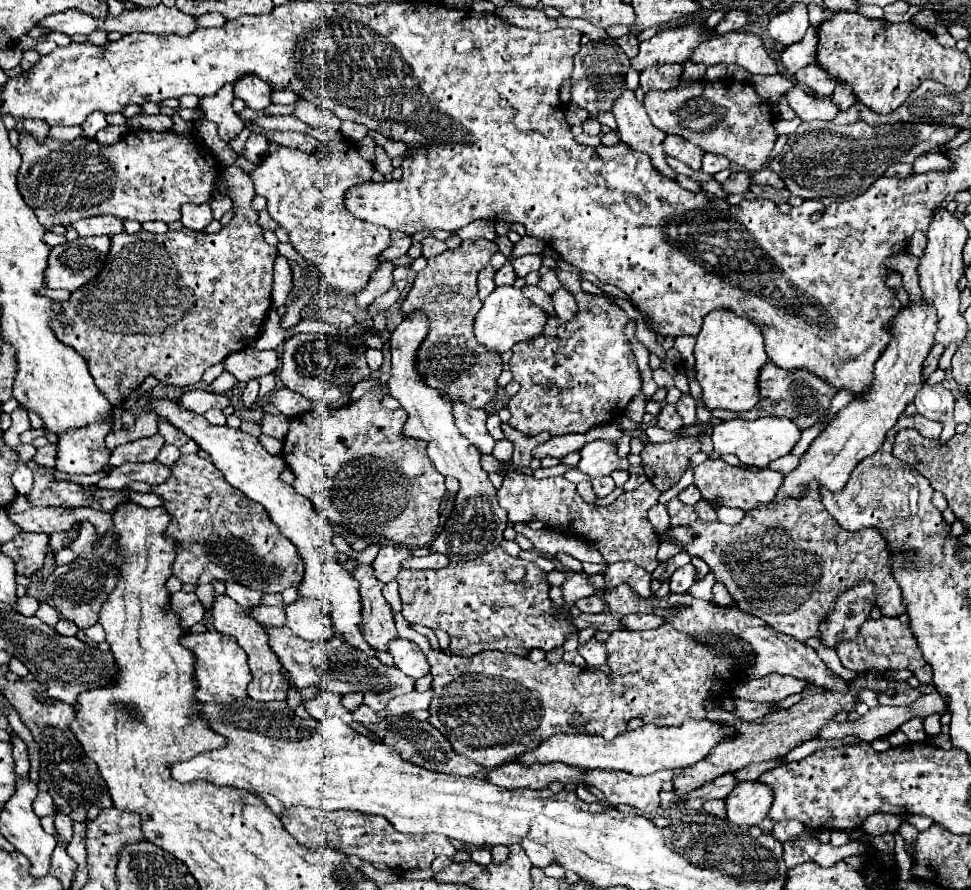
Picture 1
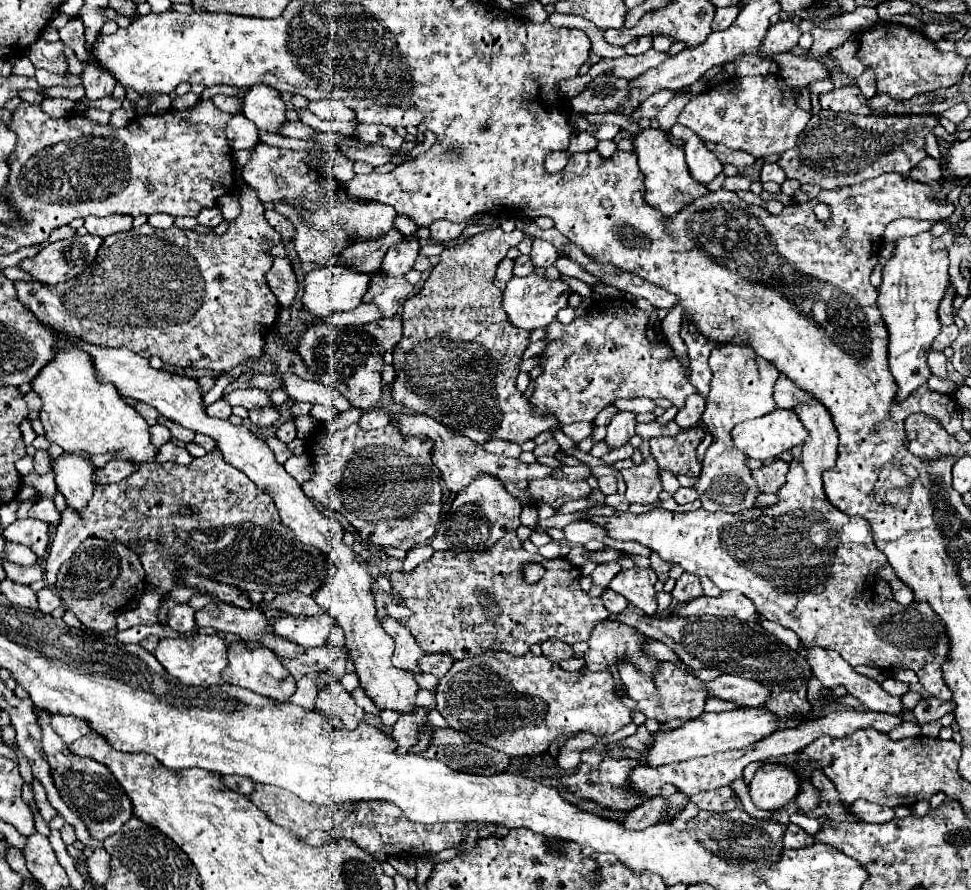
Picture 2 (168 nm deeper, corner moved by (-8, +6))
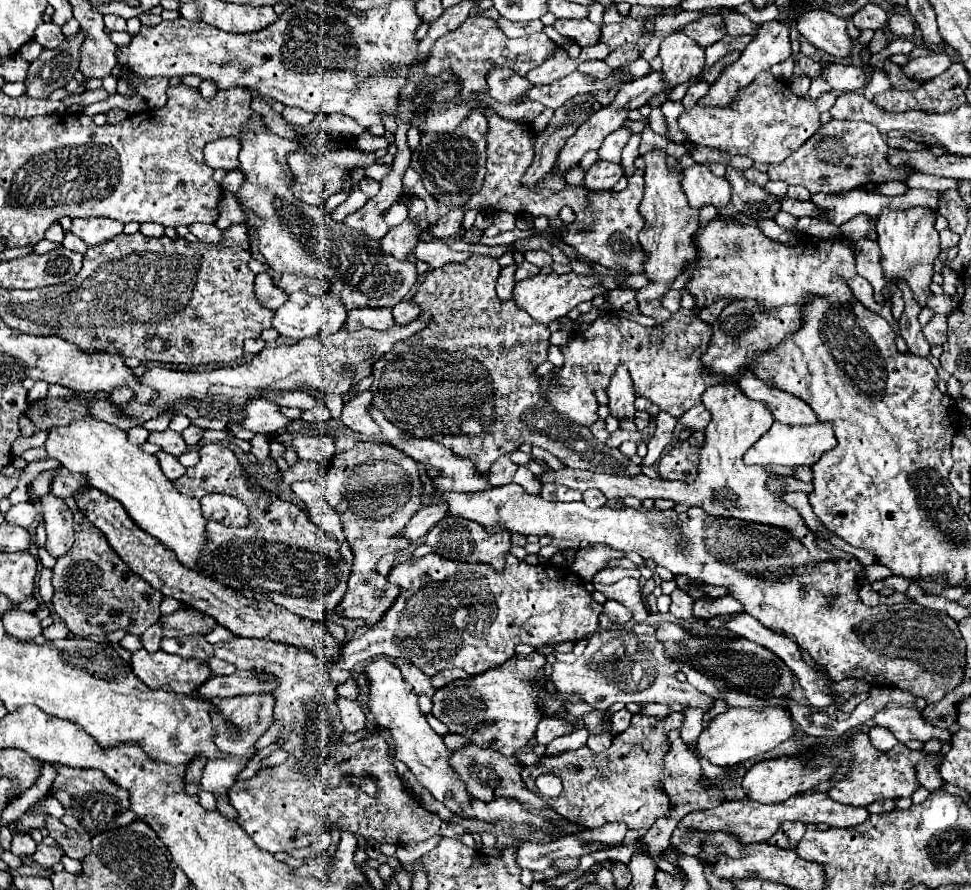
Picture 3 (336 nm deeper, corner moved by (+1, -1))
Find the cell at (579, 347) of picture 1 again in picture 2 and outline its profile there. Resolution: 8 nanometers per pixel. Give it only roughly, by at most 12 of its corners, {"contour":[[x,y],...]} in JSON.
{"contour":[[650,315],[550,323],[530,397],[562,425],[696,393]]}

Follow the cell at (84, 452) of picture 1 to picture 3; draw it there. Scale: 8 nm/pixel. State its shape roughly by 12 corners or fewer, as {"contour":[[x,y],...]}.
{"contour":[[51,492],[41,498],[51,556],[75,540],[73,508]]}

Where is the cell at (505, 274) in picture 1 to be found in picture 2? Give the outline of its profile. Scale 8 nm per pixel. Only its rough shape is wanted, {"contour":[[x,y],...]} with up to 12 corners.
{"contour":[[530,255],[516,259],[514,273],[530,275],[534,271]]}

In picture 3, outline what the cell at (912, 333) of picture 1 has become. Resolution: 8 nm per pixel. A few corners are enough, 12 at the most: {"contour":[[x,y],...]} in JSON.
{"contour":[[931,208],[881,210],[877,244],[891,286],[925,308],[941,252]]}

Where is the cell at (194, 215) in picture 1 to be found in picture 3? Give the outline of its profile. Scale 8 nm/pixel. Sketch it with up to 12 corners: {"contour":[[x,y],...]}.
{"contour":[[191,224],[191,234],[201,242],[219,242],[221,230],[215,224]]}

